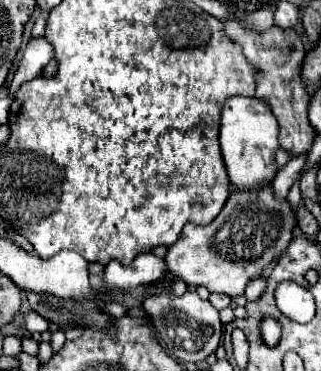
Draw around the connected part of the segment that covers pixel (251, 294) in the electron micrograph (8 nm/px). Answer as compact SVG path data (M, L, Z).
M258 276L256 280L252 278L250 280L250 284L246 286L246 300L248 302L252 302L252 300L260 300L262 298L262 294L266 292L266 288L268 288L268 280L266 280L266 276Z

